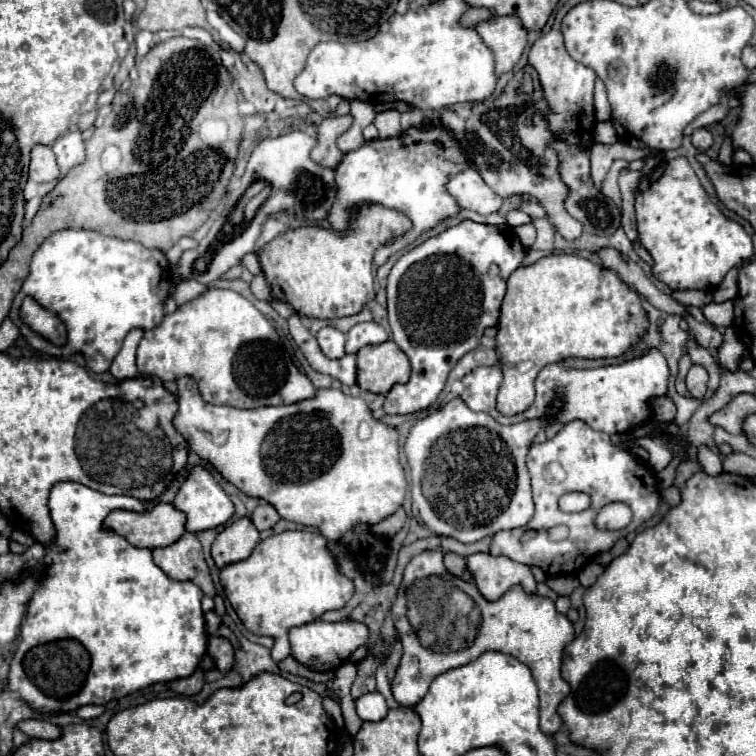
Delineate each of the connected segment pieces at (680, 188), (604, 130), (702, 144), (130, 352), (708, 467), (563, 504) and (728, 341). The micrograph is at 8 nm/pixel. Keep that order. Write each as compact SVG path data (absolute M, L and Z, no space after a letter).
M674 157L670 161L662 161L642 177L636 193L636 221L638 221L640 243L650 251L654 259L652 273L658 281L666 283L670 289L710 291L722 283L724 275L732 267L748 261L754 255L750 235L744 231L742 225L726 219L722 211L708 199L704 187L700 185L686 157Z
M604 123L604 127L598 127L596 131L596 143L614 143L616 139L616 131L612 127L612 123Z
M696 129L696 131L692 133L692 145L698 147L698 149L702 149L702 151L706 151L706 149L712 145L712 135L710 135L710 131L708 131L708 129Z
M140 329L130 331L126 335L120 353L114 357L114 361L110 365L110 375L114 379L124 381L124 379L132 379L132 377L138 375L138 369L136 369L136 349L138 349L140 339L142 339L142 331Z
M700 445L696 455L698 455L698 463L704 467L704 471L706 471L708 475L718 475L718 473L722 473L722 463L720 463L718 453L714 453L712 449L708 449L706 445Z
M568 493L568 495L564 495L560 499L560 509L568 511L568 513L572 513L572 511L584 511L588 505L590 505L590 499L584 493Z
M724 337L724 343L718 349L718 361L726 369L734 371L738 367L738 361L740 361L742 353L744 353L744 345L738 337Z

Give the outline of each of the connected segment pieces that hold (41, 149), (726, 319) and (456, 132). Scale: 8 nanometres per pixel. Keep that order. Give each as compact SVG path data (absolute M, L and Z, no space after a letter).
M36 145L32 149L32 161L30 161L30 179L36 183L48 183L56 181L60 177L60 167L56 163L56 155L46 145Z
M724 301L724 303L708 303L702 307L702 313L708 323L714 327L730 327L732 317L734 317L734 301Z
M445 111L441 116L441 123L455 136L456 140L462 140L465 132L465 119L460 117L457 112Z

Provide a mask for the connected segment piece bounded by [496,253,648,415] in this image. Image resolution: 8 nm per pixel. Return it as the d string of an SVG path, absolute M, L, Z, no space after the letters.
M550 255L550 257L542 257L540 261L528 265L528 267L518 267L510 279L508 279L508 291L506 291L506 297L504 297L504 303L502 303L502 313L500 313L500 323L498 323L498 335L496 335L496 351L498 351L498 357L500 357L500 369L504 373L504 379L502 379L502 385L500 385L500 393L498 393L498 411L502 415L518 415L531 406L535 399L534 381L536 381L536 375L540 373L542 367L546 367L548 363L556 363L556 361L562 361L566 357L588 357L588 359L598 359L598 357L618 357L622 355L632 343L638 341L638 337L646 331L648 327L648 321L644 317L644 309L640 307L640 297L636 291L632 291L630 287L626 287L618 275L610 269L604 269L602 265L594 265L592 261L580 257L580 255Z

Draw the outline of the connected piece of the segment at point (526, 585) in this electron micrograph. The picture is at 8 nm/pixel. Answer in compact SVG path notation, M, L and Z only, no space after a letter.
M474 553L466 557L466 561L474 583L486 601L496 601L514 585L520 585L528 595L536 593L536 581L528 565L508 557L492 557L488 553Z

